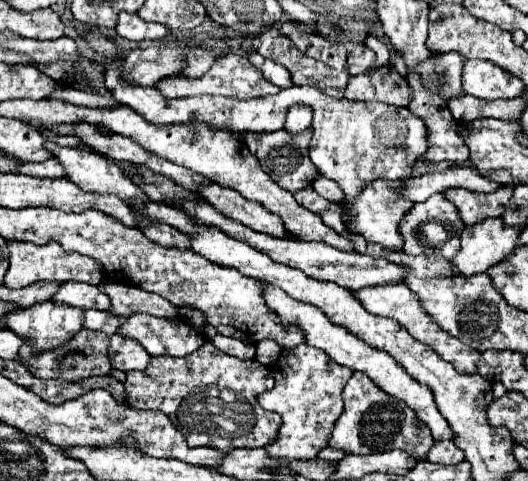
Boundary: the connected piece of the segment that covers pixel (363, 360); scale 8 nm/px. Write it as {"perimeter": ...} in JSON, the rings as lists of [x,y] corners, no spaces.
{"perimeter":[[[264,282],[264,294],[266,294],[266,302],[270,306],[270,310],[274,310],[282,324],[284,326],[298,326],[302,328],[302,332],[306,334],[306,342],[314,348],[320,348],[322,352],[326,352],[334,362],[338,362],[340,366],[346,366],[350,370],[358,370],[358,372],[364,372],[378,388],[382,388],[386,394],[394,396],[394,398],[400,398],[406,402],[406,406],[410,406],[418,418],[428,424],[428,428],[432,430],[432,436],[434,440],[454,440],[454,432],[452,428],[448,426],[448,422],[444,420],[444,416],[438,412],[436,408],[436,402],[434,402],[434,396],[432,396],[432,390],[424,384],[420,384],[418,380],[414,380],[388,352],[378,352],[374,348],[370,348],[368,344],[362,344],[362,340],[358,340],[354,334],[346,332],[344,328],[338,328],[336,324],[330,324],[330,320],[316,308],[316,306],[310,306],[310,304],[304,304],[304,302],[298,302],[294,298],[290,298],[286,292],[282,292],[280,288],[274,288],[274,284],[266,284]]]}

